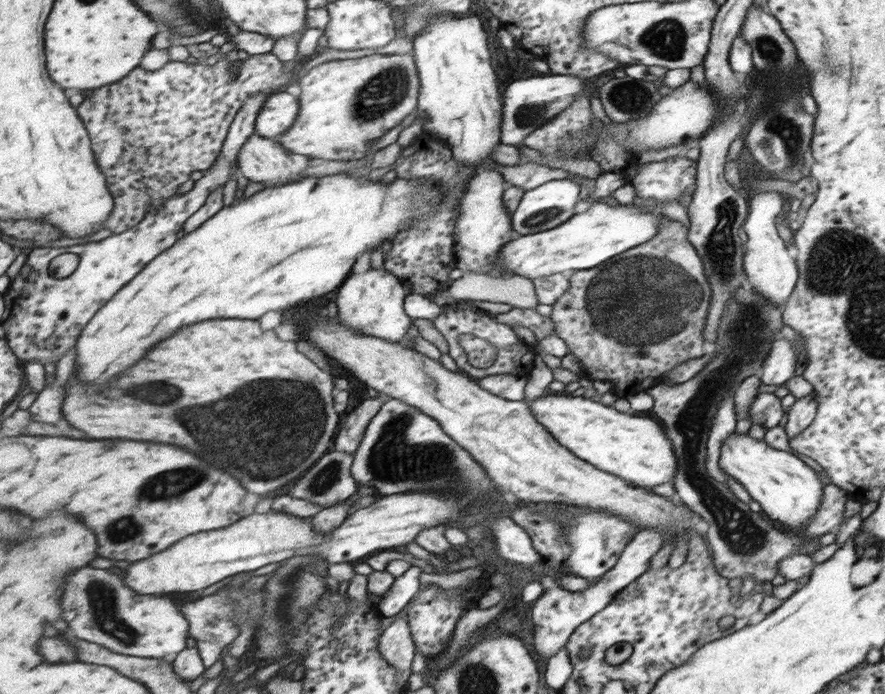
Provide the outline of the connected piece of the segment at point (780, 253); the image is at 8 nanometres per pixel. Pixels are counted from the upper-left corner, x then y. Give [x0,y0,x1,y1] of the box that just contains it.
[743,191,798,306]

